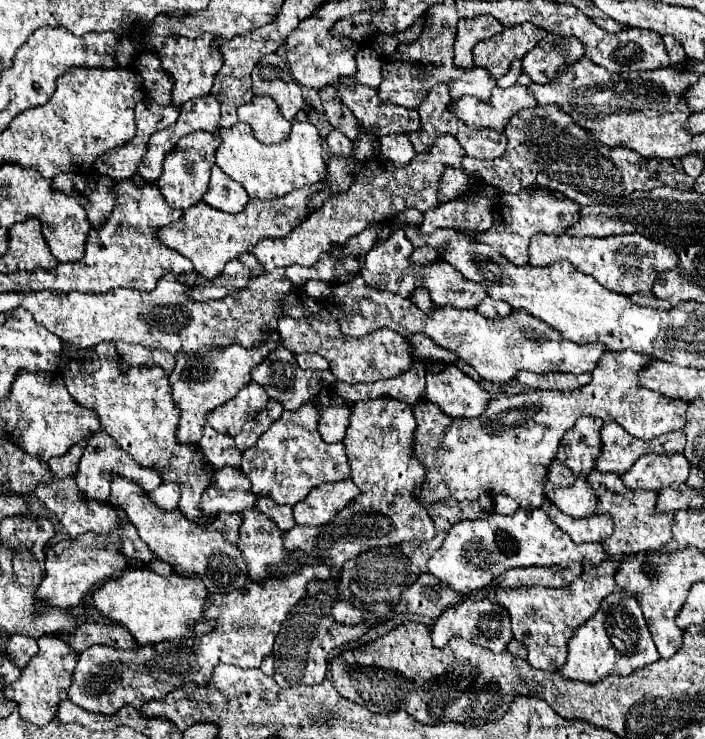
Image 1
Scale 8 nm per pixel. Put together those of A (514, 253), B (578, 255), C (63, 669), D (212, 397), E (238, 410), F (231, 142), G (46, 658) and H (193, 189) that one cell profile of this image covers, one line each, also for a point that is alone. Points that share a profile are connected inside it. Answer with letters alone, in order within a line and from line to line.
A
B
C G
D
E
F
H

